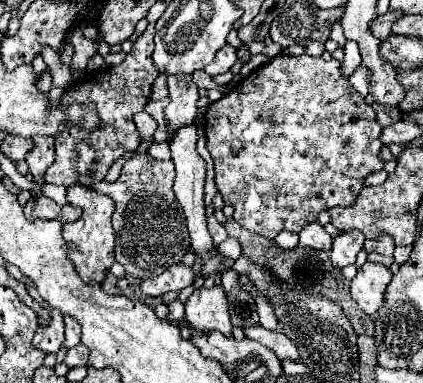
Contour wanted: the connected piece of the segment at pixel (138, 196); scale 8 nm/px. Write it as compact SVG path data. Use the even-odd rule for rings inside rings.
M139 154L123 166L121 176L115 182L103 180L99 184L93 184L97 192L107 194L115 200L115 258L133 278L151 278L155 272L163 272L169 266L179 264L181 258L191 250L187 220L173 192L173 180L173 162L159 162L153 160L149 154Z

